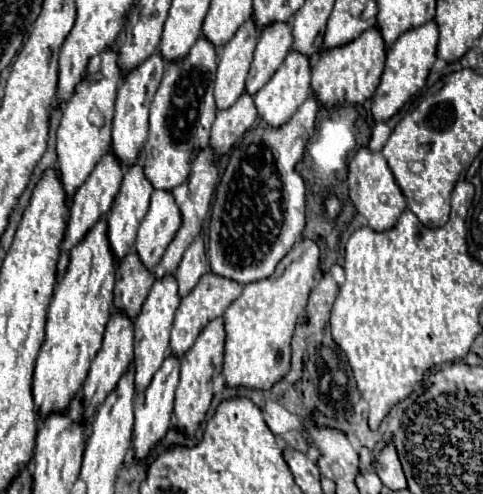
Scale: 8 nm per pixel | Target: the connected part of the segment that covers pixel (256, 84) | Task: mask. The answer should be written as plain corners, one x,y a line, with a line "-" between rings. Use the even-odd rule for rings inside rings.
276,22
260,32
254,50
254,62
246,80
246,94
254,96
256,90
260,90
268,78
272,78
272,74
280,68
280,62
284,62
284,54
288,54
290,46
292,34
286,22

